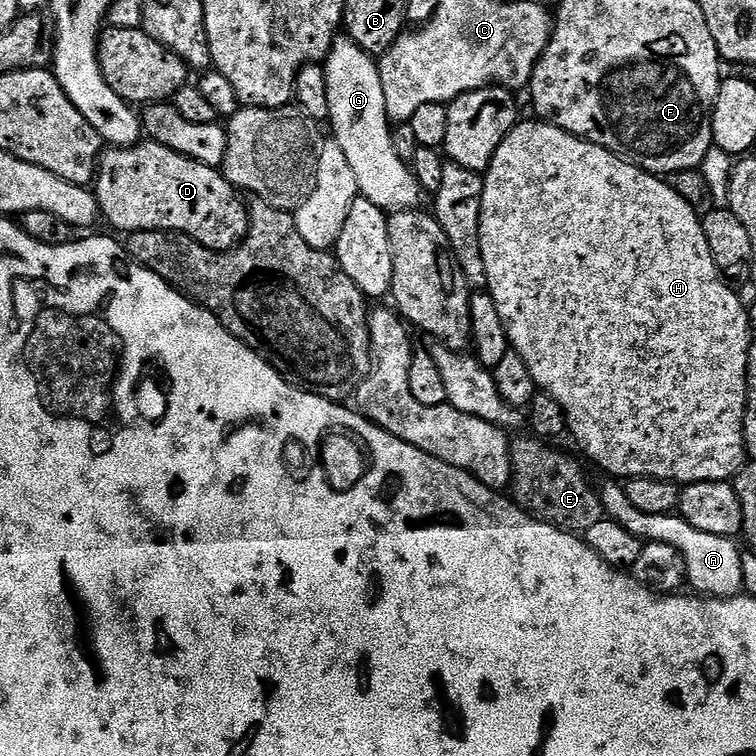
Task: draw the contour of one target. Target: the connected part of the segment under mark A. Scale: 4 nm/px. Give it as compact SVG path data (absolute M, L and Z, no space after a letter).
M608 482L612 484L600 484L598 491L600 501L604 507L605 517L630 530L639 540L645 542L662 542L666 546L674 546L684 555L684 563L688 565L687 583L692 584L691 591L705 598L723 598L725 596L738 596L744 592L744 574L742 566L744 556L737 541L730 536L718 534L706 534L706 530L694 530L690 522L686 522L679 516L667 512L666 514L646 514L638 510L626 498L623 483Z

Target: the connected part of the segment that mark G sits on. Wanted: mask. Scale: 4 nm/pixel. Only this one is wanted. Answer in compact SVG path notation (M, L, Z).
M340 34L332 43L322 67L326 74L326 102L330 102L327 119L327 123L332 124L330 136L338 146L342 146L342 154L346 154L346 159L350 161L354 178L358 181L360 196L374 202L374 206L384 209L388 214L416 208L420 196L422 197L422 189L420 183L416 181L416 175L412 173L409 161L398 158L398 154L394 151L393 125L386 114L386 94L382 94L379 63L368 53L363 52L347 34Z

